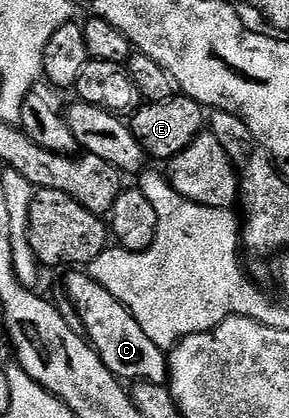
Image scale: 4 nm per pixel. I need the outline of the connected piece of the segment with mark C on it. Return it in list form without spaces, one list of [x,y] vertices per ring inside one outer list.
[[[72,270],[66,278],[68,296],[78,314],[83,318],[84,334],[104,365],[124,382],[165,385],[169,381],[167,353],[158,348],[139,323],[114,295],[92,279],[89,273]]]

